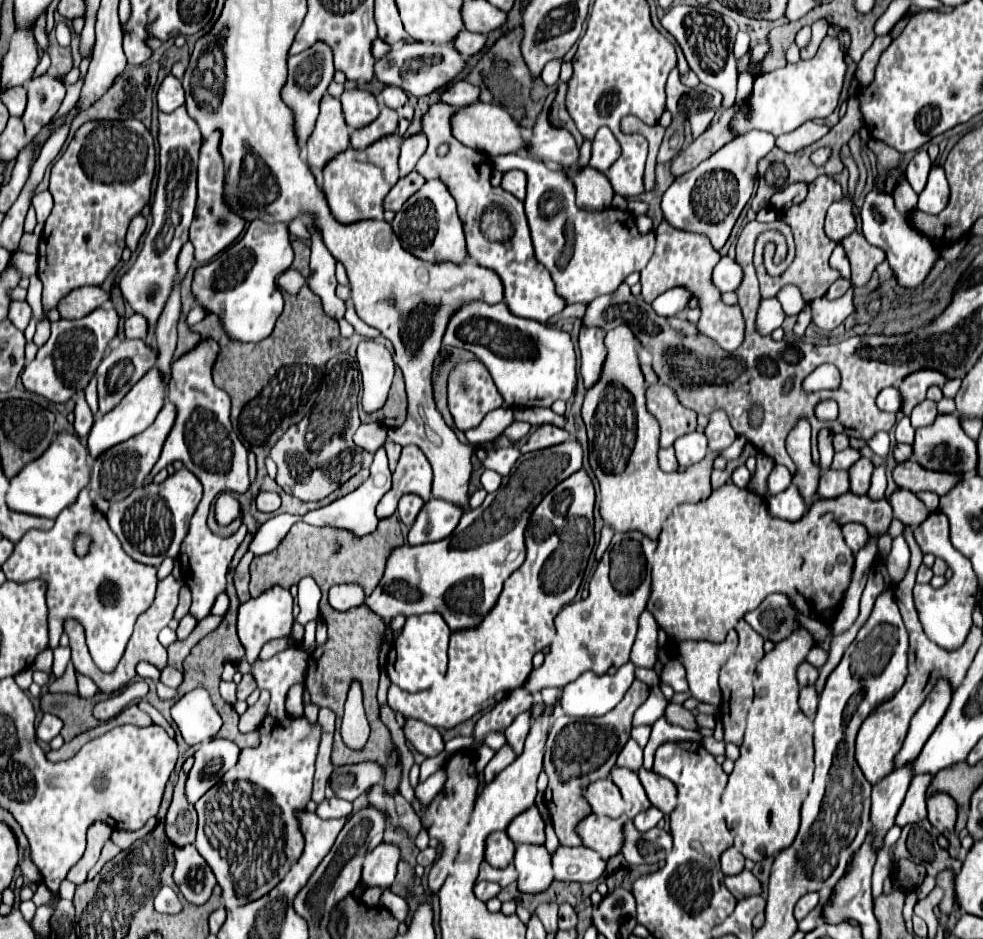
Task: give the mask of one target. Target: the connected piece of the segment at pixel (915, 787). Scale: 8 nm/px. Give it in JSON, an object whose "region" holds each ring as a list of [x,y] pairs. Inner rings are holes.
{"region":[[[916,775],[912,779],[912,787],[908,789],[908,795],[896,815],[896,825],[904,827],[908,823],[918,823],[926,819],[926,789],[932,783],[932,775]]]}

